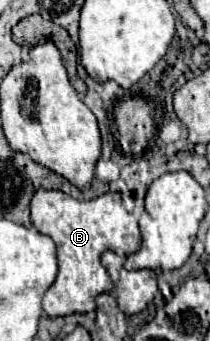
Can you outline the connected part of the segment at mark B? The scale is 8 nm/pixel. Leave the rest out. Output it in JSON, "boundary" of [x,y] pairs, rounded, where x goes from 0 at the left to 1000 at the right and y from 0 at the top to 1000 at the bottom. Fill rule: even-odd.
{"boundary":[[[186,554],[148,584],[148,648],[195,683],[233,689],[271,718],[281,801],[271,801],[271,818],[252,824],[252,836],[205,865],[205,912],[233,930],[452,912],[452,871],[481,865],[481,859],[519,859],[538,848],[538,824],[481,777],[481,742],[490,736],[538,736],[557,748],[624,748],[671,718],[671,683],[662,683],[652,636],[586,607],[576,566],[500,566],[500,572],[481,572],[462,584],[433,584],[433,589],[367,589],[367,584],[348,584],[338,572],[319,572],[300,560]]]}

